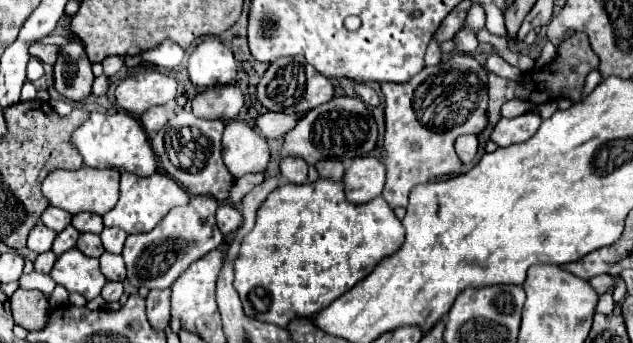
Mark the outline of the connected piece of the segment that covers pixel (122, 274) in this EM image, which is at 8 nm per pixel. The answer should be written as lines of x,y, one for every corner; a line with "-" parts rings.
104,252
100,256
100,270
106,276
106,280
124,280
126,278
126,268
124,268
124,260
120,254
110,254

